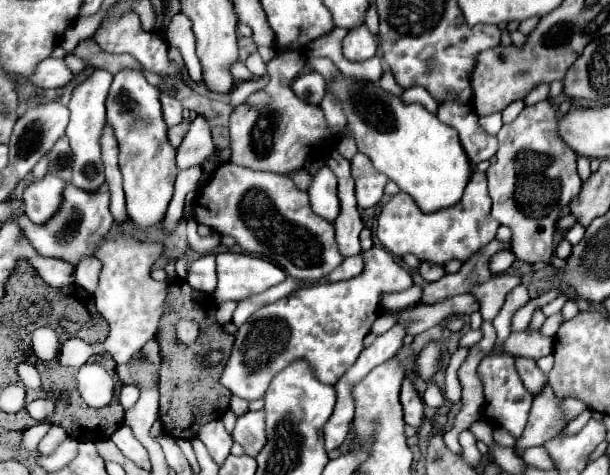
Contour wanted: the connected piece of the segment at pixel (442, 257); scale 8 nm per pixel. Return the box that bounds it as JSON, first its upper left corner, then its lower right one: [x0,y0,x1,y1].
[376,170,498,266]

